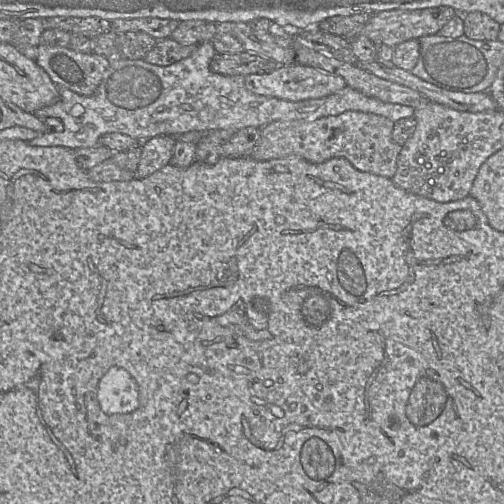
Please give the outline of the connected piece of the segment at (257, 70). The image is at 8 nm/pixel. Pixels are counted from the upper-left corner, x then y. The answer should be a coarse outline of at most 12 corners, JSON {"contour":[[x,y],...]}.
{"contour":[[248,51],[217,53],[209,64],[225,76],[264,74],[276,61]]}

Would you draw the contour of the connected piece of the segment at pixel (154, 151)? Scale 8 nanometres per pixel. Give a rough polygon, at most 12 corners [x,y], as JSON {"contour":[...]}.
{"contour":[[159,135],[141,142],[134,179],[169,164],[176,138]]}

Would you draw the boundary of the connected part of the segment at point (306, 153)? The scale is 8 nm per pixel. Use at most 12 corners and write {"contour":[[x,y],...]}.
{"contour":[[346,111],[261,127],[251,158],[335,157],[391,179],[394,122]]}

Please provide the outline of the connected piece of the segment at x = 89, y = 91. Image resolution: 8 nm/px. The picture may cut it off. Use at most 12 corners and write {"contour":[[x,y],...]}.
{"contour":[[42,44],[36,63],[58,88],[96,91],[103,55]]}

